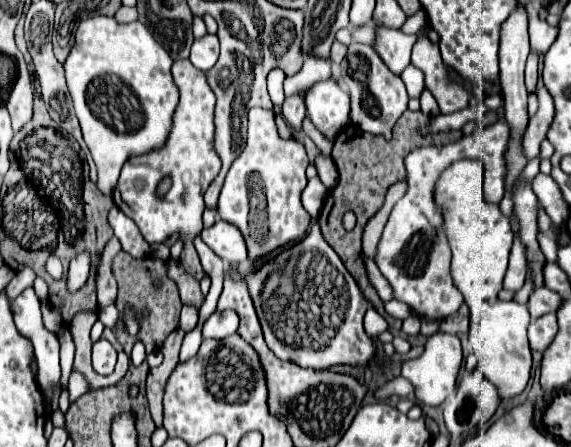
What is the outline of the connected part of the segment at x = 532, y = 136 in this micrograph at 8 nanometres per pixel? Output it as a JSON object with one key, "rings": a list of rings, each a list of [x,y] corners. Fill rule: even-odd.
{"rings":[[[546,86],[536,91],[538,98],[538,112],[530,118],[528,122],[528,130],[524,134],[524,154],[526,158],[534,158],[540,154],[540,142],[543,142],[546,138],[546,132],[552,124],[552,118],[554,118],[554,102],[552,102],[552,96],[548,92]]]}

